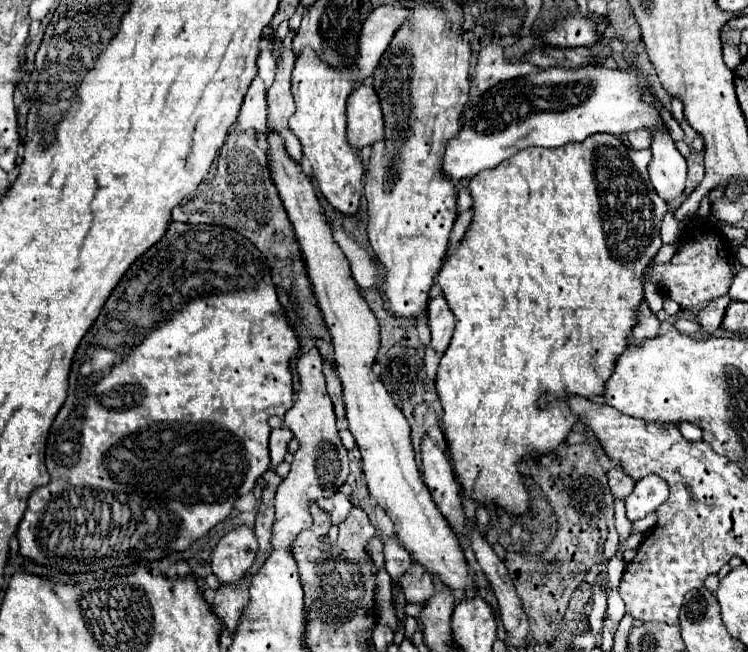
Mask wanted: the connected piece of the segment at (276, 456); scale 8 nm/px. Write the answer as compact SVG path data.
M274 428L270 434L270 456L272 456L272 466L276 468L282 460L284 454L288 452L288 442L294 438L294 434L290 432L290 428Z

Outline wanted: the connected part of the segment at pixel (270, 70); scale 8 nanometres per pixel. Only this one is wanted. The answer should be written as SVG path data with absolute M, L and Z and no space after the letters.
M262 50L258 56L258 76L264 80L266 88L272 86L276 76L276 54L272 50Z

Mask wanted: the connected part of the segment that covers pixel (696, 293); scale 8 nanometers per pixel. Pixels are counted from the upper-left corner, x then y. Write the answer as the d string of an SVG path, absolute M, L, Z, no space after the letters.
M696 224L688 230L688 236L680 242L676 254L666 264L650 264L652 272L646 280L654 282L664 296L670 296L682 308L702 308L712 298L728 292L732 284L732 260L730 260L730 244L720 234L716 224Z

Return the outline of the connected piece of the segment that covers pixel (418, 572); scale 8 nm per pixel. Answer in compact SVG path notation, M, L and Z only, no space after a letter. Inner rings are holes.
M412 562L412 570L402 574L400 584L402 584L404 596L406 596L408 602L422 602L422 604L424 604L424 602L434 594L432 576L430 576L430 572L428 572L422 564L418 564L418 562Z

